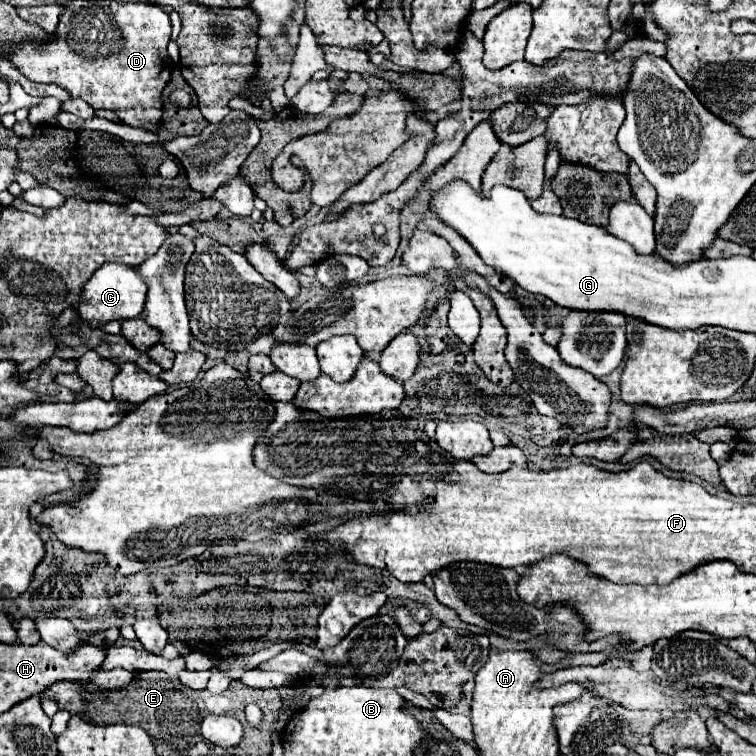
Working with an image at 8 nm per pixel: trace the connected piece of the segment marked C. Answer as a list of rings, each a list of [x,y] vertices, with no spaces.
[[[106,263],[86,283],[86,289],[82,293],[82,301],[78,307],[78,315],[84,321],[88,319],[92,327],[98,327],[100,323],[106,323],[112,319],[134,319],[144,311],[146,291],[148,287],[138,267],[122,265],[122,263]]]

